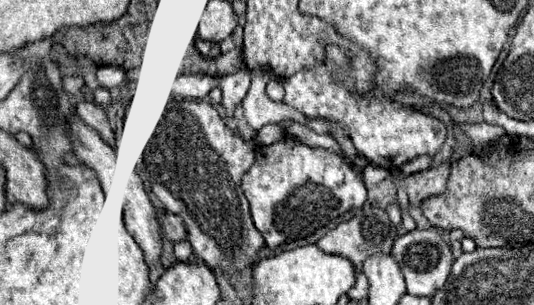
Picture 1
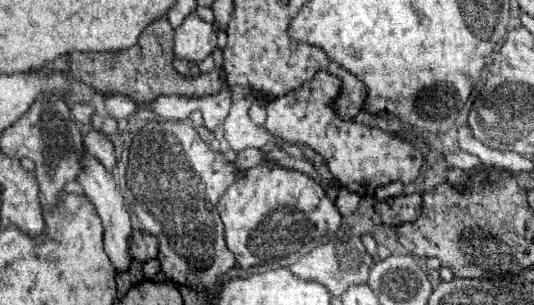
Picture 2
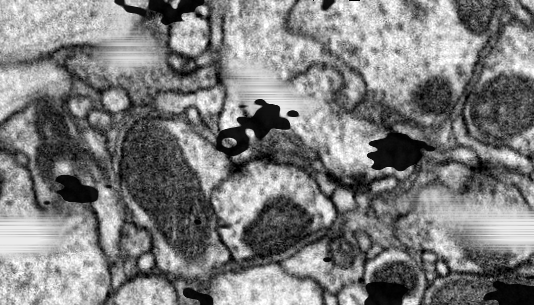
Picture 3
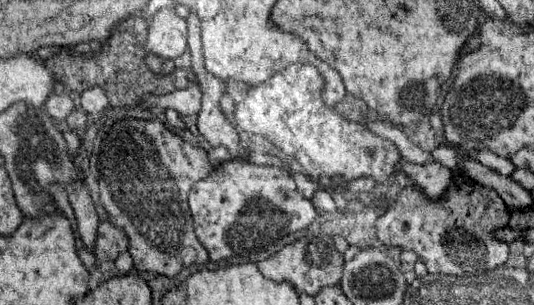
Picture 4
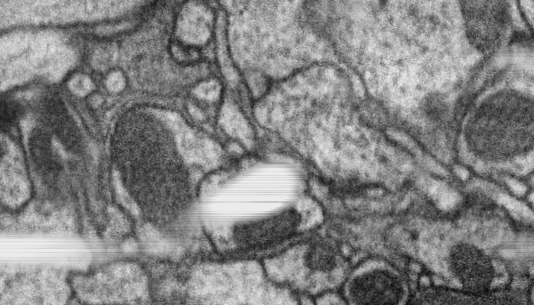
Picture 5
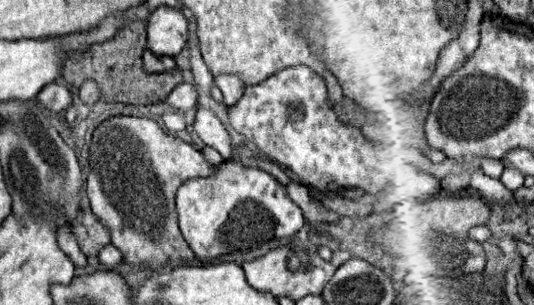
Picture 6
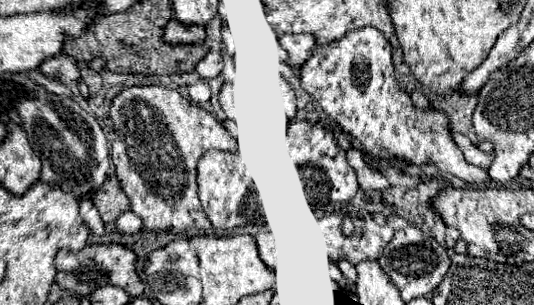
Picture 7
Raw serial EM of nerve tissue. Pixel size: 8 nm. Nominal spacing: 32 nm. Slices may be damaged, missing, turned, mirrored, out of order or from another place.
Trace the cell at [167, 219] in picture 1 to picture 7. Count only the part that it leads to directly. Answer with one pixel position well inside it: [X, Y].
[110, 200]

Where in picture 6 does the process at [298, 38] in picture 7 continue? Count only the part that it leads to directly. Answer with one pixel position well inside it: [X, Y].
[233, 89]

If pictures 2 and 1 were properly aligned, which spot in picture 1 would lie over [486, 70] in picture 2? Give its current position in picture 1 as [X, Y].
[508, 41]

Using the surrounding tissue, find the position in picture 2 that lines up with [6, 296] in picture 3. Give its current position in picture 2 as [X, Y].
[11, 302]

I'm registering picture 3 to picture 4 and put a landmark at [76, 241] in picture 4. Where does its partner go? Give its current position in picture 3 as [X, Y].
[98, 241]

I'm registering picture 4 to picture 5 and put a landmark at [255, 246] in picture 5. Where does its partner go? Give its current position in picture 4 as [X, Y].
[249, 250]

